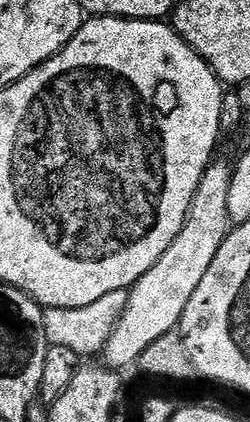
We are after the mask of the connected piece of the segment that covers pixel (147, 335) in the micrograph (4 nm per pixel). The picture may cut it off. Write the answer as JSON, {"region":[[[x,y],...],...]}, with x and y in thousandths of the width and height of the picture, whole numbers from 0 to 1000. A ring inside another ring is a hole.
{"region":[[[852,374],[808,410],[728,552],[680,571],[680,590],[664,590],[628,623],[512,690],[504,732],[408,834],[428,867],[452,874],[512,870],[524,860],[532,867],[632,799],[692,791],[716,777],[728,742],[744,742],[744,723],[760,723],[760,704],[776,704],[776,685],[792,685],[808,656],[824,656],[824,637],[856,628],[856,609],[872,609],[872,590],[888,590],[888,571],[920,545],[912,486],[936,403],[924,384],[912,389],[880,374]]]}

